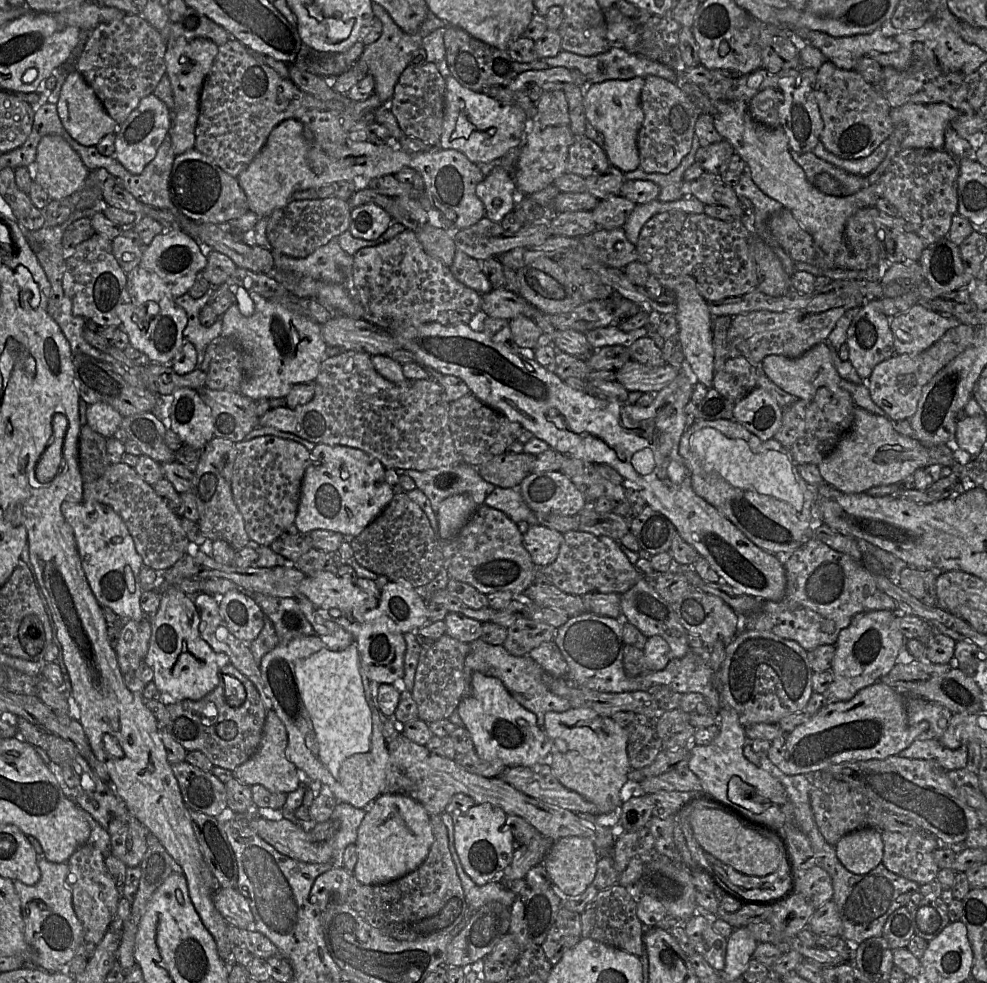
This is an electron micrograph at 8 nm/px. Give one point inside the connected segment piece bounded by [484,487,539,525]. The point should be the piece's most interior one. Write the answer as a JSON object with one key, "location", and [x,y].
{"location":[510,501]}

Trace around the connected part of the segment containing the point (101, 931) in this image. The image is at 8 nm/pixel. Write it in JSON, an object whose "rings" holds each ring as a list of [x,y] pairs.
{"rings":[[[90,843],[80,846],[68,859],[68,883],[72,893],[74,911],[83,926],[83,940],[98,944],[112,923],[117,912],[120,892],[109,875],[105,863],[105,855]]]}

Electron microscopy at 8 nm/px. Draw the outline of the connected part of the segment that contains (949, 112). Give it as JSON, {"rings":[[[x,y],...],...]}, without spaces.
{"rings":[[[908,103],[892,108],[890,117],[894,125],[905,123],[908,131],[902,149],[944,149],[945,132],[957,118],[958,109],[945,103]]]}

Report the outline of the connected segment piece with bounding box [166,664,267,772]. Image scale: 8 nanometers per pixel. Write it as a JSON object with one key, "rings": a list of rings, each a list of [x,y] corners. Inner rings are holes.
{"rings":[[[233,665],[223,667],[219,675],[219,684],[209,694],[199,700],[183,700],[167,706],[169,722],[166,730],[188,751],[200,751],[214,766],[233,772],[238,766],[249,760],[258,750],[266,719],[266,708],[253,683]]]}

